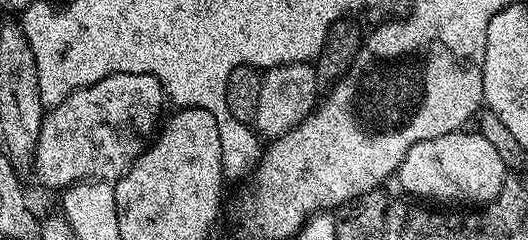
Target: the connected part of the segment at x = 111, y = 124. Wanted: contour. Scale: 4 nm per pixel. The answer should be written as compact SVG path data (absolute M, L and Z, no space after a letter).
M118 73L97 83L73 91L60 105L44 116L41 135L37 139L33 173L43 185L62 191L80 182L114 183L150 146L161 125L165 94L163 84L153 75L144 73Z

